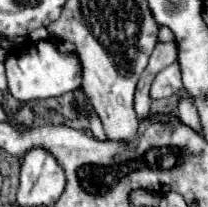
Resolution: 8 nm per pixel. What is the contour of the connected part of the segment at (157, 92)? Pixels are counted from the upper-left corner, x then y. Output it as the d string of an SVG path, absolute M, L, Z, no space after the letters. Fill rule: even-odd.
M173 62L171 66L167 66L165 70L161 70L153 84L151 84L151 98L159 100L159 98L169 98L173 94L177 94L183 88L181 84L181 72L179 72L179 64Z

